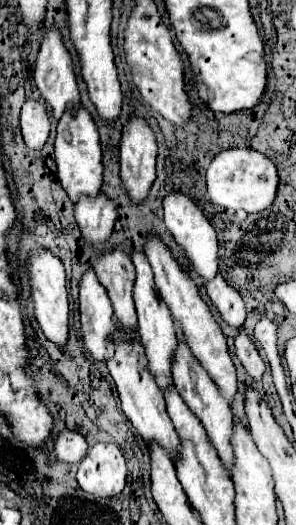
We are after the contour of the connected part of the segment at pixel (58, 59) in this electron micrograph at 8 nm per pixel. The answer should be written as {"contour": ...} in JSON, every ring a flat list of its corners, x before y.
{"contour":[[44,29,42,43,40,43,40,53,36,59,36,69,34,69,34,81,38,85,38,91,46,103,52,107,52,115,56,119,62,117,66,103,80,103,80,91,76,83,76,73,74,73,74,63,72,55,66,49,62,35,56,29]]}

